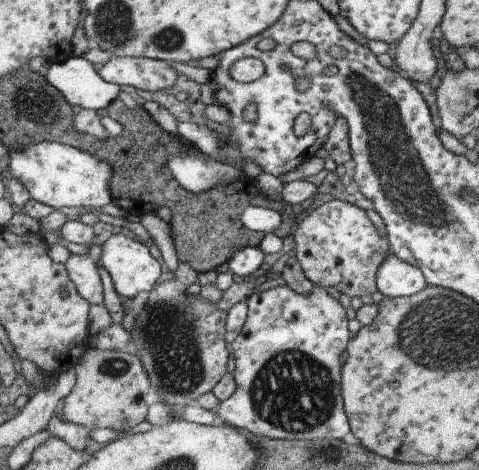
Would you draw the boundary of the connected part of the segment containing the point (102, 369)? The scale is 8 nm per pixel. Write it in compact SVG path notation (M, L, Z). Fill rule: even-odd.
M100 349L88 351L76 367L78 380L66 398L64 418L86 428L110 428L126 432L140 426L153 403L154 388L147 367L135 352Z

